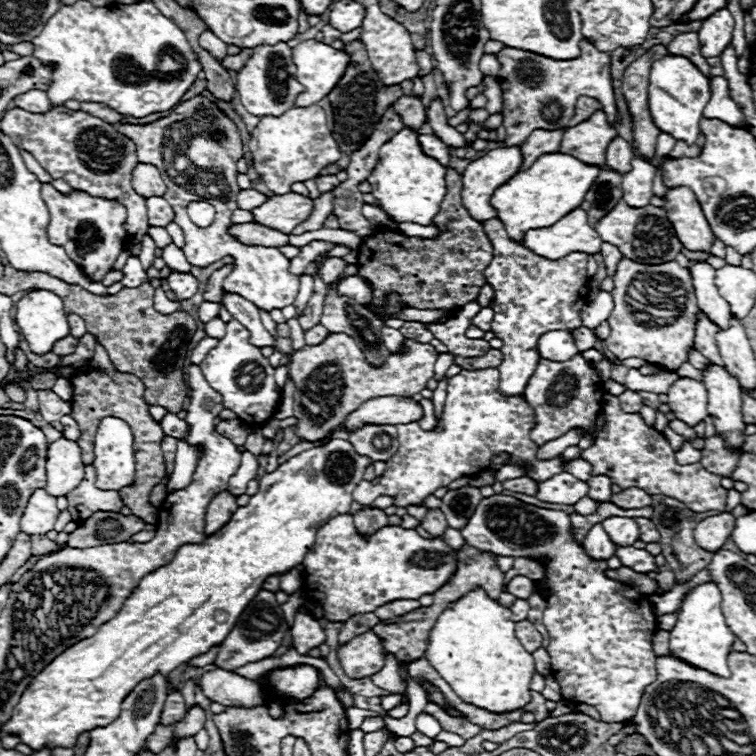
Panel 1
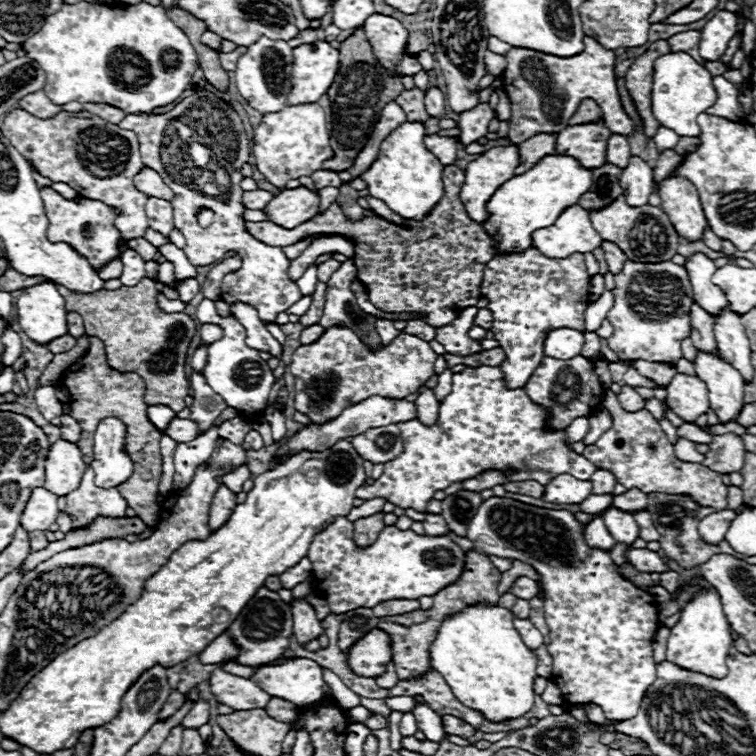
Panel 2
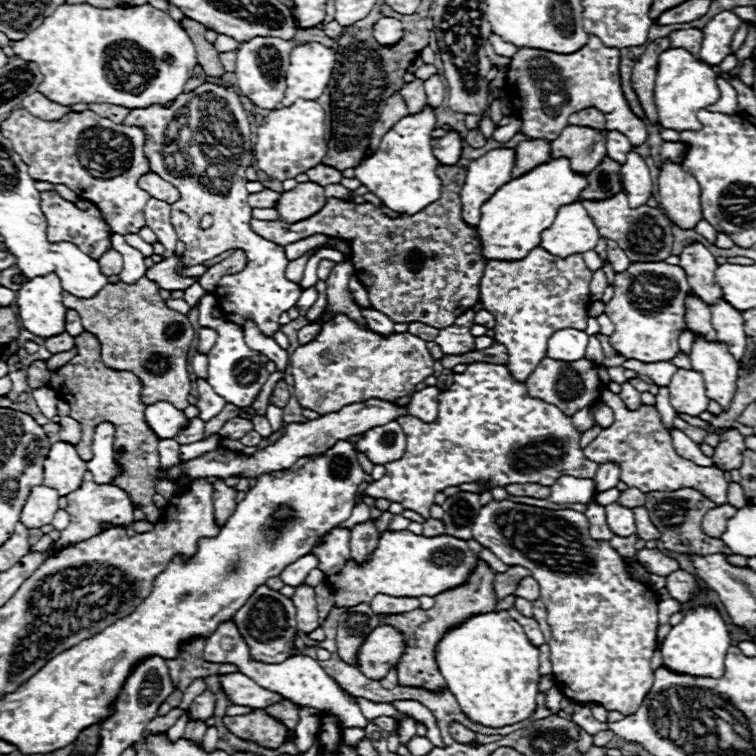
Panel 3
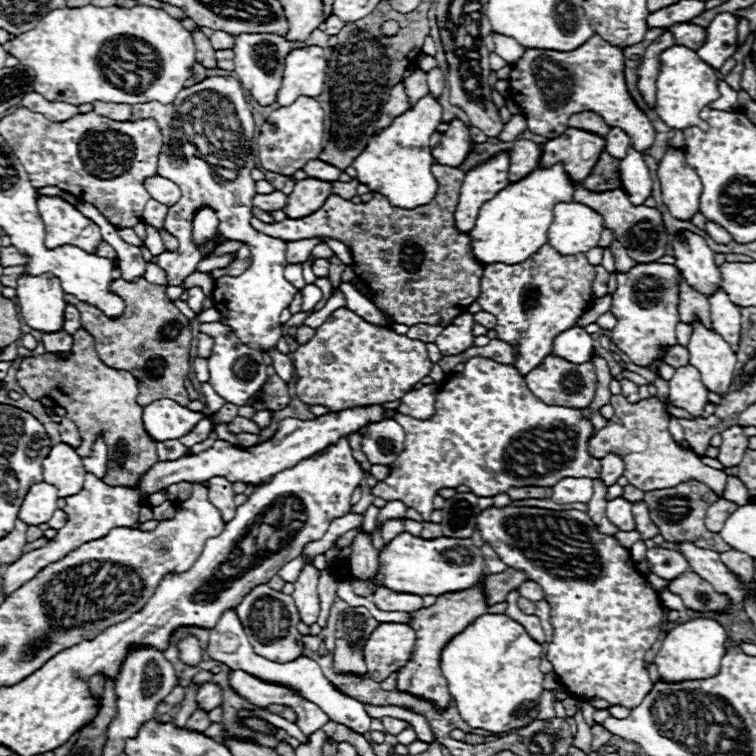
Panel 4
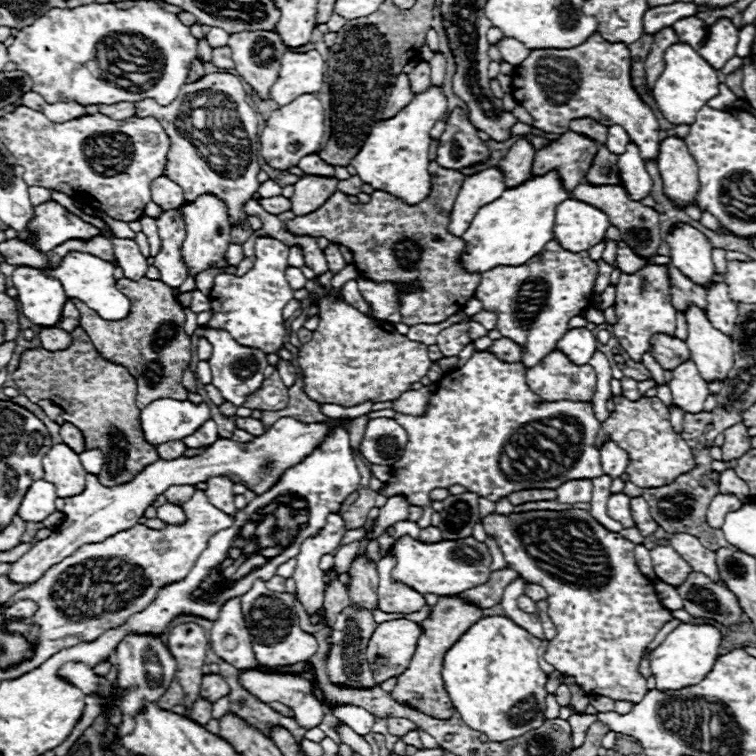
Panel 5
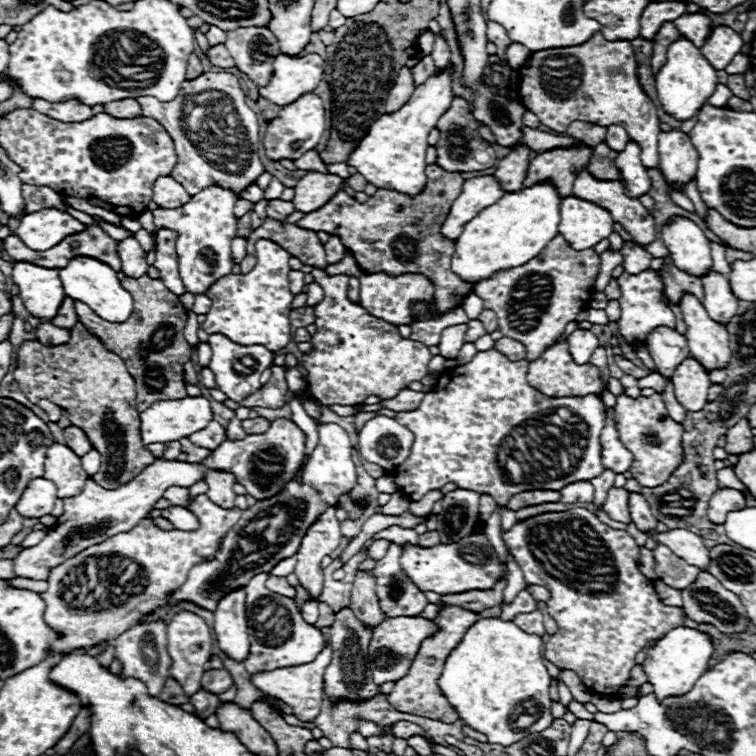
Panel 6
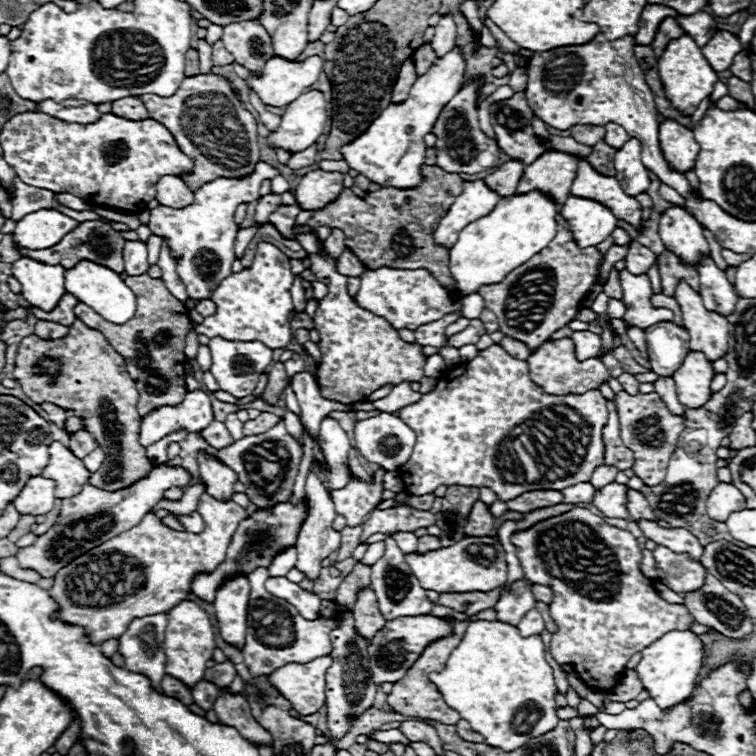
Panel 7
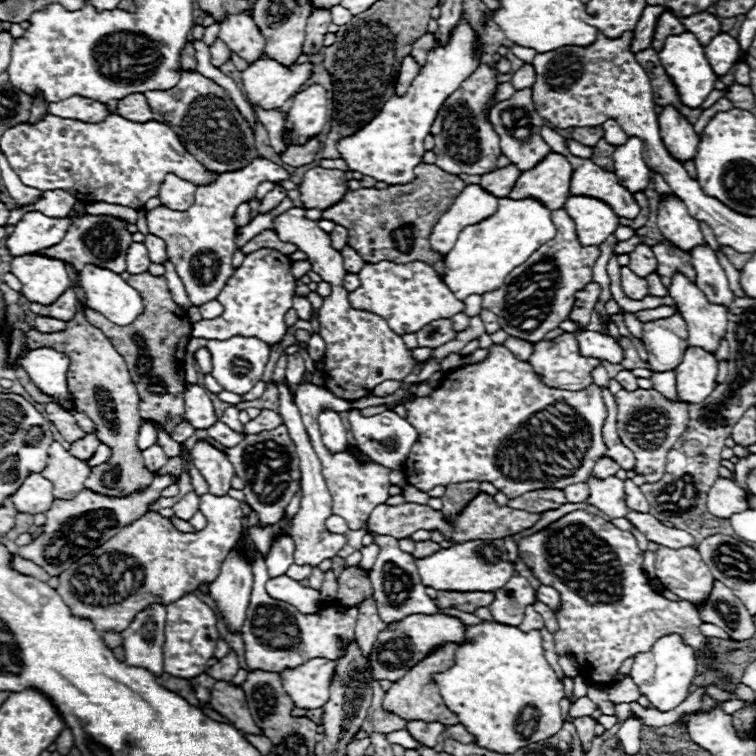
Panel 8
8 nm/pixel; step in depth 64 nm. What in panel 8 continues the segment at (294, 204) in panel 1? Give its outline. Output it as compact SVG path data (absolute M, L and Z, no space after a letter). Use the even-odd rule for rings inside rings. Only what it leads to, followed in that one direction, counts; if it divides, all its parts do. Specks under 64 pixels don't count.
M316 166L304 174L304 180L300 182L298 190L302 194L302 202L306 208L326 210L346 196L348 192L346 172Z

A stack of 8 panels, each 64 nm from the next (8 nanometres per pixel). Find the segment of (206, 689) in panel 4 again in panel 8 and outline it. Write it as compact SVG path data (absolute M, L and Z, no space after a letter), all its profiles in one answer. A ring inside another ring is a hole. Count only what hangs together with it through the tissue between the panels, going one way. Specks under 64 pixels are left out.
M232 650L232 652L228 652L224 658L220 658L212 668L208 668L206 672L208 672L212 678L216 678L216 680L232 680L234 674L238 672L238 668L240 668L238 656L236 656L236 652Z

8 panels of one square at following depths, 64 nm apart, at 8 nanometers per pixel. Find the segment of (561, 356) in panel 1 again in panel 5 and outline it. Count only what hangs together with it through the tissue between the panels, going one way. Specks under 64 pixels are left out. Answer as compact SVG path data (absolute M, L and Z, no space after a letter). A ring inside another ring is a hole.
M574 328L574 330L568 330L560 340L558 340L558 348L578 366L586 364L594 350L596 350L596 338L590 330L586 328Z

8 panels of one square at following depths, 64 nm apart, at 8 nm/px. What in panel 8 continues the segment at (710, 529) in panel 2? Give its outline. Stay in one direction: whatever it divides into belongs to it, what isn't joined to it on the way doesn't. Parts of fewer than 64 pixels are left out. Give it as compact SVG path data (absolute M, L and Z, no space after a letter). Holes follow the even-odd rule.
M720 476L708 494L708 510L718 518L730 518L746 508L746 492L734 480Z

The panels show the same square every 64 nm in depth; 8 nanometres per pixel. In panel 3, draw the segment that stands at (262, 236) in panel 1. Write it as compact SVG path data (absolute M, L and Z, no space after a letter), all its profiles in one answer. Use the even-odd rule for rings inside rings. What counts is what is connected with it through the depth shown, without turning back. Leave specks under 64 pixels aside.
M438 166L438 178L442 182L442 198L412 216L390 218L372 202L352 204L328 198L318 214L294 224L294 242L314 234L346 240L354 252L356 276L368 290L370 304L376 310L384 312L392 322L422 322L446 328L458 314L464 314L480 300L480 278L488 260L480 254L476 226L468 226L460 218L460 188L464 186L466 170L460 166ZM252 218L250 222L252 230L258 232L260 236L268 238L268 240L274 240L276 244L288 244L288 224L286 222L266 222L266 220L256 220Z

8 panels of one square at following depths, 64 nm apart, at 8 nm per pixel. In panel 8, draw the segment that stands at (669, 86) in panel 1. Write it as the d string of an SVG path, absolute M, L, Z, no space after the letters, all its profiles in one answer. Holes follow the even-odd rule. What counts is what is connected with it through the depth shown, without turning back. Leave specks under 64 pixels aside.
M682 32L678 36L668 36L664 48L660 50L660 60L662 60L662 66L666 68L668 76L674 80L674 84L680 92L680 98L686 106L690 106L690 108L700 106L708 98L708 94L714 90L714 80L718 76L714 74L712 66L708 64L706 56L704 56L704 46L696 40L694 34Z

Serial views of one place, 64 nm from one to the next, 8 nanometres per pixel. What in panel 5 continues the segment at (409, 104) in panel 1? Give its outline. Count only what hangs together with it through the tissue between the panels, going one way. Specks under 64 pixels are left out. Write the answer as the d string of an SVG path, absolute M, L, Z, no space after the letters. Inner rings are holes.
M420 62L410 74L410 86L414 90L414 94L418 92L424 92L428 86L430 86L430 64L428 62Z

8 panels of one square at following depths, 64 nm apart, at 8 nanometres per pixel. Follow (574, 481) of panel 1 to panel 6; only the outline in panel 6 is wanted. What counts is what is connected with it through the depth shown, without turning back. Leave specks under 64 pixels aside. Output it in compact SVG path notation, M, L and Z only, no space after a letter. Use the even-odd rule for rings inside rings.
M586 480L586 482L574 482L570 486L564 486L560 490L562 498L560 502L564 504L576 504L576 502L592 502L594 500L594 488L592 484Z

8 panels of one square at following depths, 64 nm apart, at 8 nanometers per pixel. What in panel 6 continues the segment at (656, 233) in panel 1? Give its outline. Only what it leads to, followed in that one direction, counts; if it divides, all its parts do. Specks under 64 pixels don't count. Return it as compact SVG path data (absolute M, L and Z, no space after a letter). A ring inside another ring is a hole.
M586 168L576 176L576 182L572 186L572 196L576 198L586 198L588 202L596 202L598 206L610 210L614 222L620 222L626 232L630 232L632 236L632 242L644 246L648 242L654 240L654 218L650 216L650 212L636 200L636 198L628 198L626 192L624 192L624 186L618 182L618 180L598 180L594 178Z

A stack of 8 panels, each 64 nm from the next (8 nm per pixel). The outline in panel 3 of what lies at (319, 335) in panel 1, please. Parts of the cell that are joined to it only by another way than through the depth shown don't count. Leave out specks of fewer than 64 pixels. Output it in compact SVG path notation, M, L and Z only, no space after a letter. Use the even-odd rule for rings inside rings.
M306 324L304 328L298 330L298 342L300 344L308 344L316 338L316 334L320 332L320 324Z

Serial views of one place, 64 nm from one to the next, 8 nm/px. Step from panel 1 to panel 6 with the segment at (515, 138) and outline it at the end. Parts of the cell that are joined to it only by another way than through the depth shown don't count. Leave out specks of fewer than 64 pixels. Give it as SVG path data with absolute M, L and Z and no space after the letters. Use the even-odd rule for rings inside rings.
M594 34L580 46L534 52L520 68L518 96L522 104L534 112L544 126L556 132L566 132L570 122L594 122L598 126L620 124L632 140L642 148L642 164L660 172L656 130L660 120L652 98L642 90L636 74L636 58L632 42L608 42L602 34Z

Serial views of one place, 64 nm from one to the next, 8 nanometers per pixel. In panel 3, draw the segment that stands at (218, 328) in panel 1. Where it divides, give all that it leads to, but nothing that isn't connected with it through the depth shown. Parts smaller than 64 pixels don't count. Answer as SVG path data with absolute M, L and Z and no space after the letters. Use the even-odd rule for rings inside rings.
M200 328L198 330L198 350L202 350L202 354L208 354L216 342L218 334L214 334L214 330L210 328Z

